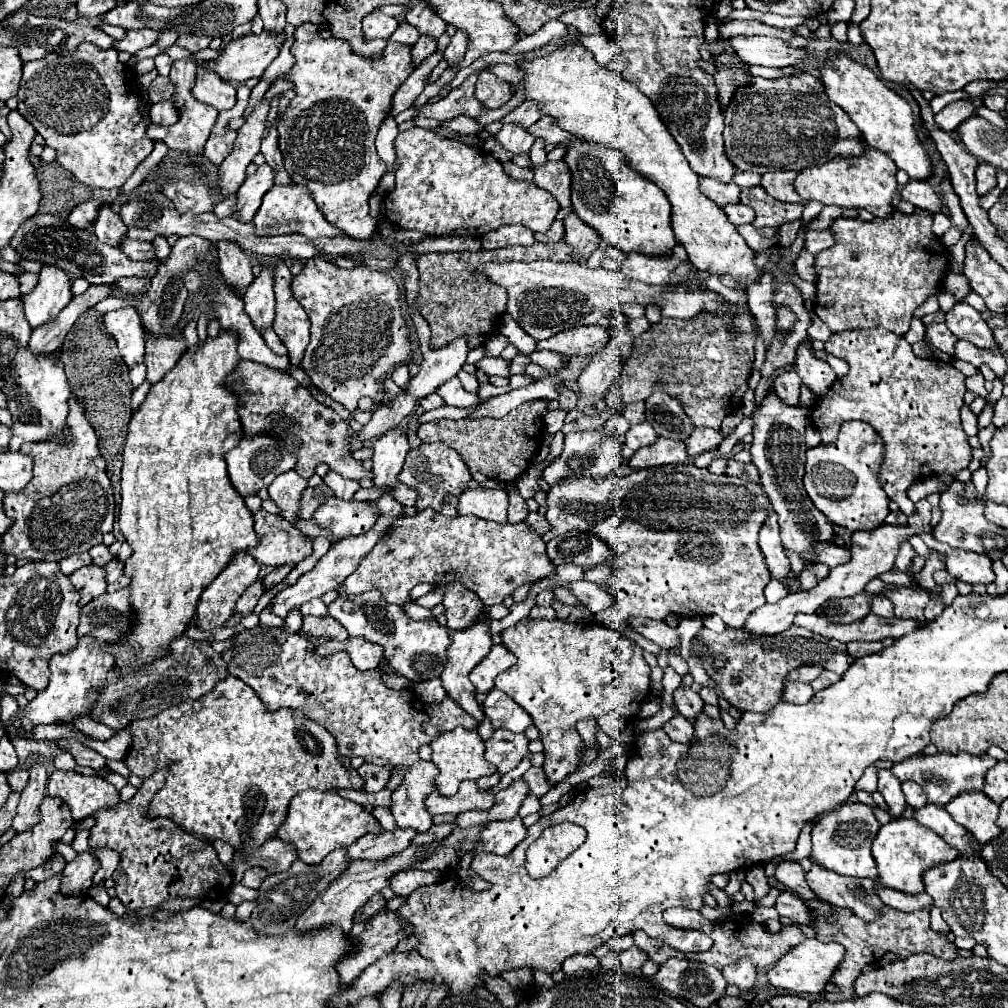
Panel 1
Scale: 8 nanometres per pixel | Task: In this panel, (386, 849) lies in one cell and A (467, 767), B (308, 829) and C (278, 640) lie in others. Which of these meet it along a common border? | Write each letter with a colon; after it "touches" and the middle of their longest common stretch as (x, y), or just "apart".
A: apart
B: touches (366, 834)
C: touches (407, 827)

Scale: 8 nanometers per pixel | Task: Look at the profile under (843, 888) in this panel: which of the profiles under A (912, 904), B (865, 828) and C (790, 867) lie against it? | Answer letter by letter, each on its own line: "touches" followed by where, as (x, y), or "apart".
A: touches (877, 893)
B: touches (842, 874)
C: touches (810, 886)

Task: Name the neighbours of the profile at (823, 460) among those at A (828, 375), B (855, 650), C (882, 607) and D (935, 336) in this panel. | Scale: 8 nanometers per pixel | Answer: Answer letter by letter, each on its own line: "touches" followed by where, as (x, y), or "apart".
A: apart
B: apart
C: apart
D: apart

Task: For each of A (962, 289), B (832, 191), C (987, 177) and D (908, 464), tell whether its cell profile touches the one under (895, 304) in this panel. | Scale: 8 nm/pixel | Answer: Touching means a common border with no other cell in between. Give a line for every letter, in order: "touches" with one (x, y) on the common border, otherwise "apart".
A: touches (943, 279)
B: touches (885, 217)
C: apart
D: touches (869, 327)

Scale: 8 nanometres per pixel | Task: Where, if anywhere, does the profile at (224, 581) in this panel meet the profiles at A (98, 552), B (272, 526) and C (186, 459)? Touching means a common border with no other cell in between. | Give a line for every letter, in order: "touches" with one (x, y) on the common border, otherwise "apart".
A: apart
B: touches (253, 557)
C: touches (212, 580)

